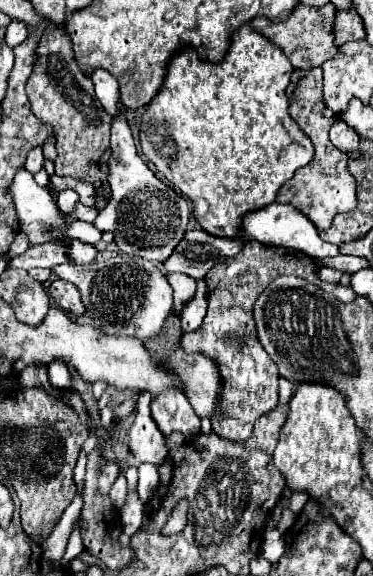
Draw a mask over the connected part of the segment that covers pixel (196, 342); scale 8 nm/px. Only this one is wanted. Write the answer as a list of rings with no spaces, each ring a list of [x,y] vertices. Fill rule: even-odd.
[[[250,240],[236,256],[226,258],[224,262],[218,262],[218,266],[208,270],[204,282],[208,286],[208,296],[214,300],[210,300],[208,304],[208,314],[202,324],[202,330],[196,330],[194,334],[182,334],[180,340],[184,352],[188,354],[200,352],[208,356],[216,362],[220,370],[222,378],[222,390],[218,392],[220,410],[214,412],[212,430],[220,438],[230,442],[246,442],[252,434],[254,422],[262,414],[274,410],[278,404],[278,378],[280,378],[278,368],[274,366],[274,362],[270,362],[270,356],[260,348],[254,330],[252,304],[254,298],[262,292],[262,286],[266,286],[266,282],[272,282],[282,274],[294,274],[306,278],[308,282],[322,284],[324,290],[330,290],[340,302],[352,302],[356,298],[350,286],[336,286],[318,280],[316,264],[310,256],[298,250],[272,248]]]

